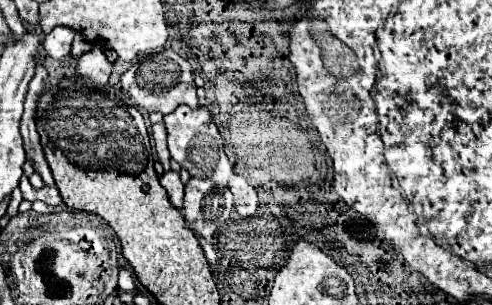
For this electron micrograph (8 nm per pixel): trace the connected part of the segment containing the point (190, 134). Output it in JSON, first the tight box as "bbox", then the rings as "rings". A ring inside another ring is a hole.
{"bbox":[164,105,232,185],"rings":[[[200,105],[200,109],[192,111],[190,107],[176,107],[172,113],[164,115],[164,125],[168,127],[168,149],[174,161],[180,163],[182,169],[190,173],[194,179],[210,179],[212,183],[226,185],[232,177],[232,163],[224,153],[224,135],[230,121],[216,119],[214,109],[208,105]]]}

